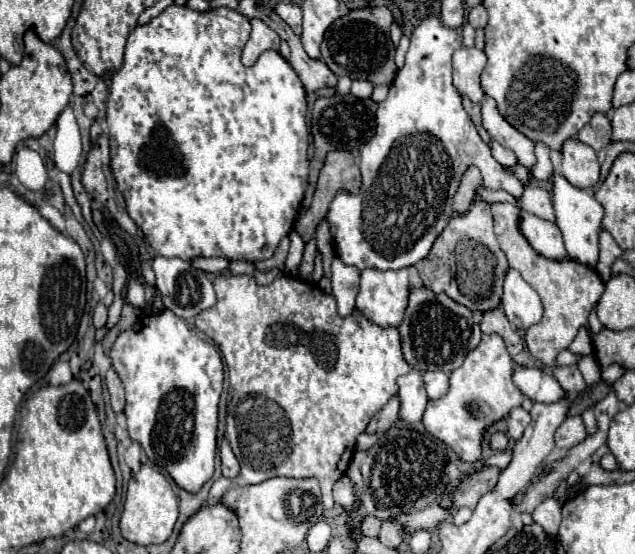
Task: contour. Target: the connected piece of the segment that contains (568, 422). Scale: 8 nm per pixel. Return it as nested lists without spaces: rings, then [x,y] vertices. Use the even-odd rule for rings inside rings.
[[[572,416],[572,418],[566,418],[562,422],[562,426],[556,430],[554,434],[556,438],[556,446],[558,448],[574,448],[576,444],[584,442],[588,438],[588,432],[586,432],[586,426],[582,422],[580,416]]]

